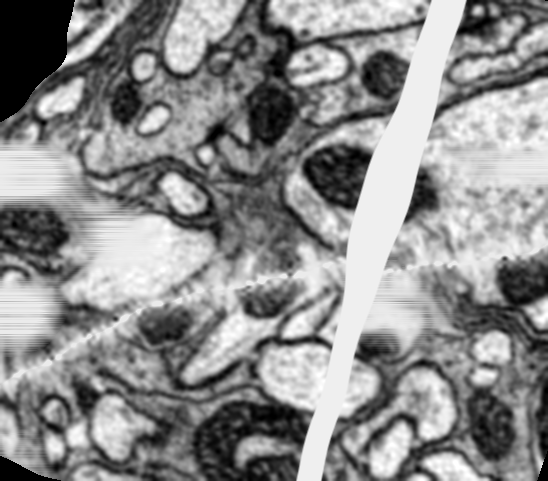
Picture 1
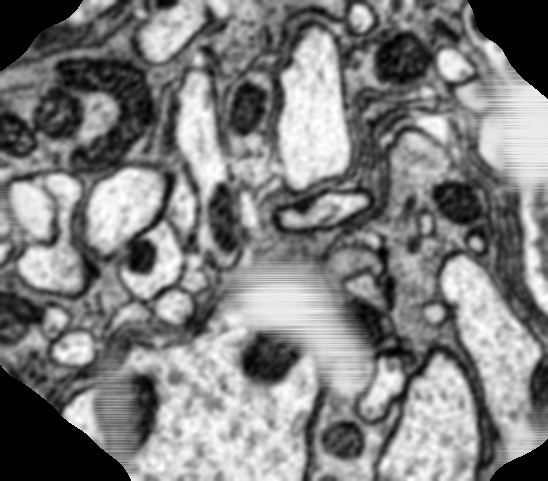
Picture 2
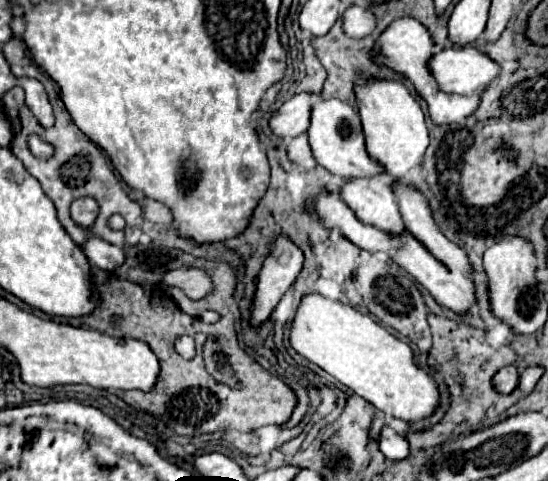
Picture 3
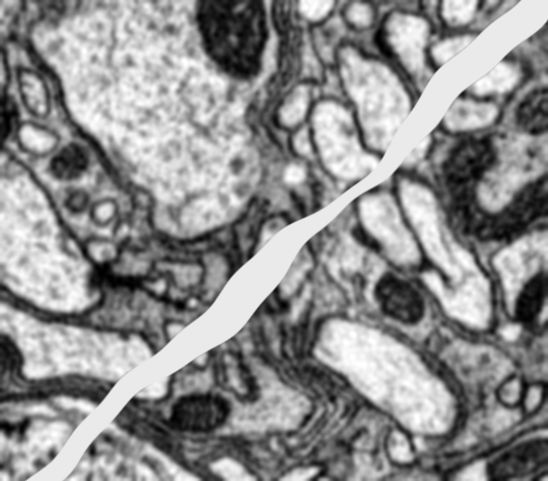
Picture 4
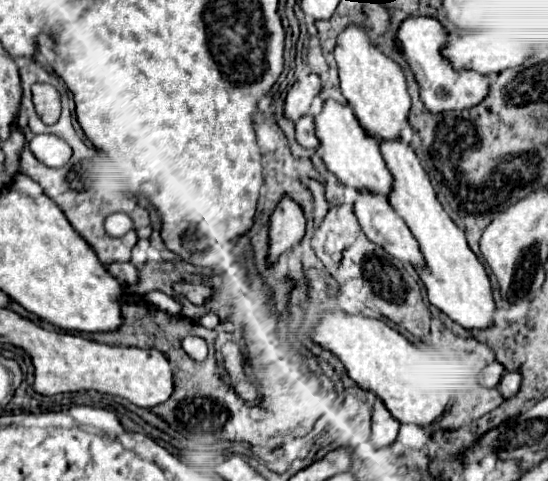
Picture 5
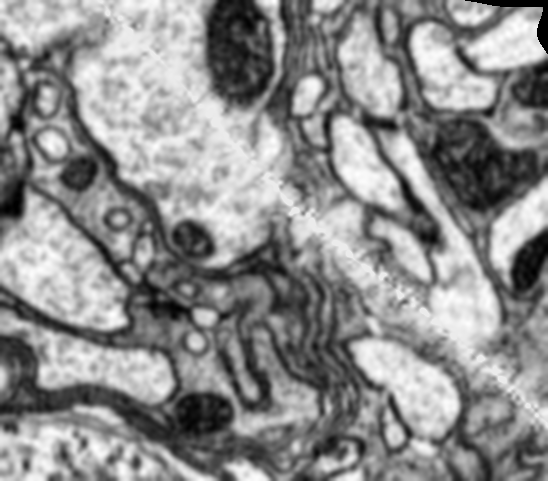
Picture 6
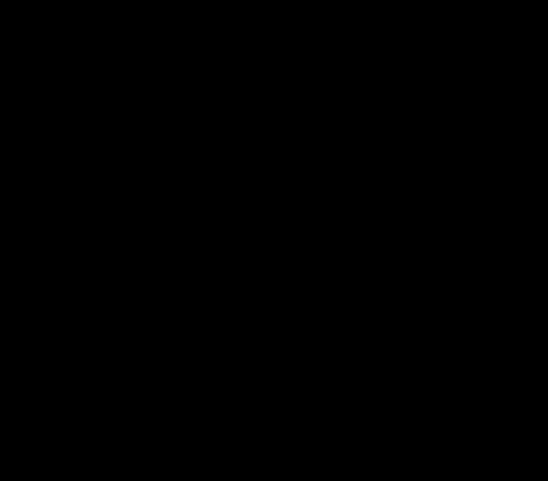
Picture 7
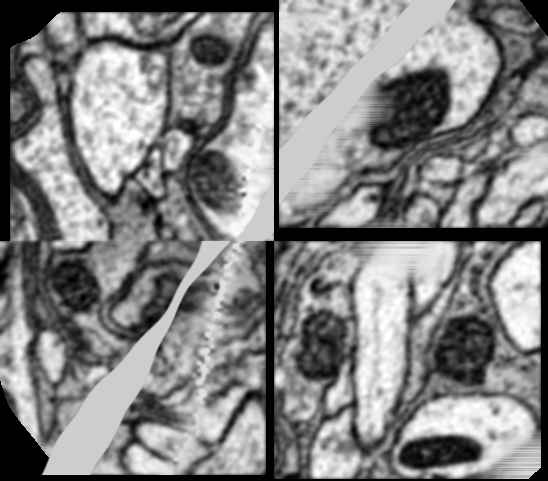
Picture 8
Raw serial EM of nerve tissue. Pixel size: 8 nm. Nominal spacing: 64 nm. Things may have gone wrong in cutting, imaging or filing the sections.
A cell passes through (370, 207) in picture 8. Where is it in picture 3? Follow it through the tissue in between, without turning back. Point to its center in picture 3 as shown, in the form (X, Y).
(281, 269)

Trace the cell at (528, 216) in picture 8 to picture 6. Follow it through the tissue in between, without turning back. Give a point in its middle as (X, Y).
(389, 22)

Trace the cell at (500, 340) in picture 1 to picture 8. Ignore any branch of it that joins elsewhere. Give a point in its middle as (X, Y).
(532, 129)

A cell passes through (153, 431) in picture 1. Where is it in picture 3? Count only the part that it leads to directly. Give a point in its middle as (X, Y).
(516, 297)

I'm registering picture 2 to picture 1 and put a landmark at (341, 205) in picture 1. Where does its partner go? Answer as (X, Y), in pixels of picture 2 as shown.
(249, 341)

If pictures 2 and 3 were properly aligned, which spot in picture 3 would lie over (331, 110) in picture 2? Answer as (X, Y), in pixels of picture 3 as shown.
(340, 367)

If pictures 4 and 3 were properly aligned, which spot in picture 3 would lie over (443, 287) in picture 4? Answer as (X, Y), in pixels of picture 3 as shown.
(437, 280)

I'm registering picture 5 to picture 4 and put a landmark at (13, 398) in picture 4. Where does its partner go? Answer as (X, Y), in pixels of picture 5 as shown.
(25, 412)

